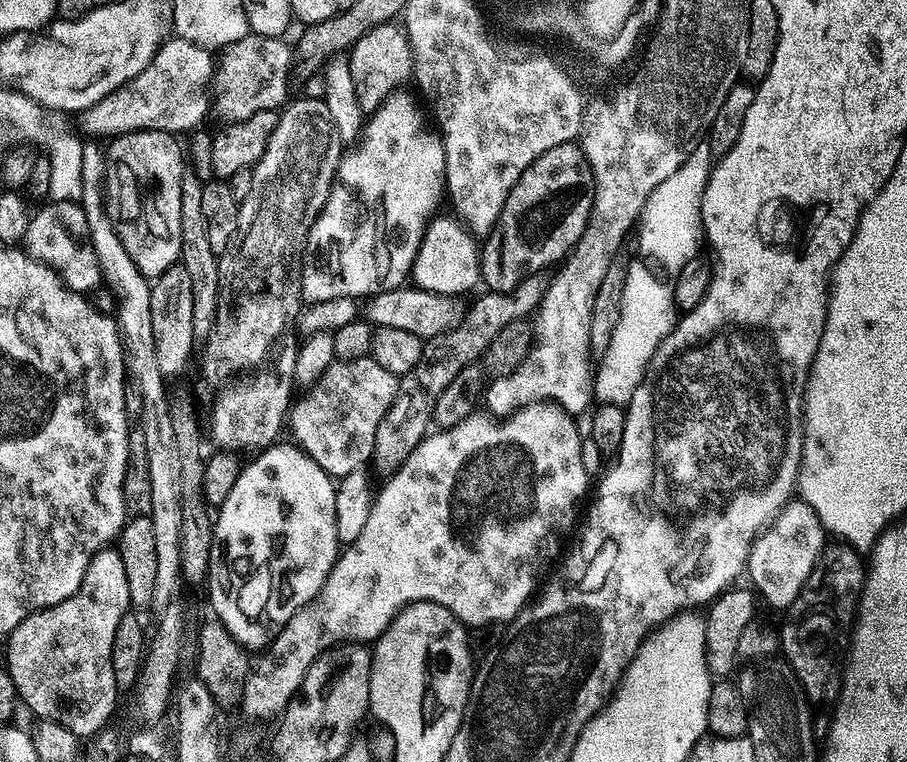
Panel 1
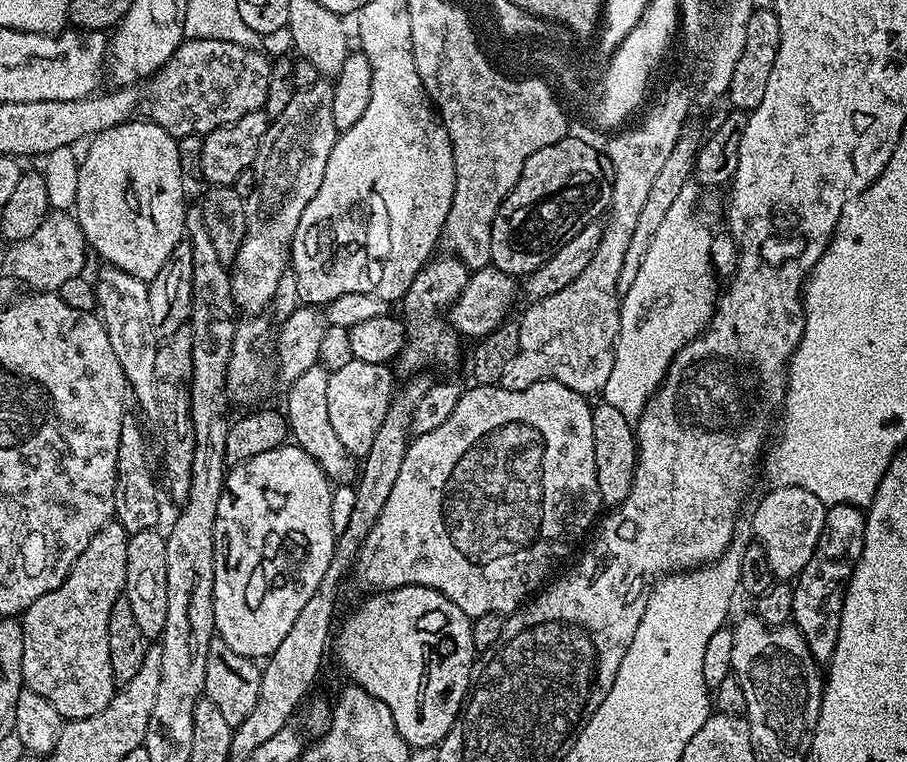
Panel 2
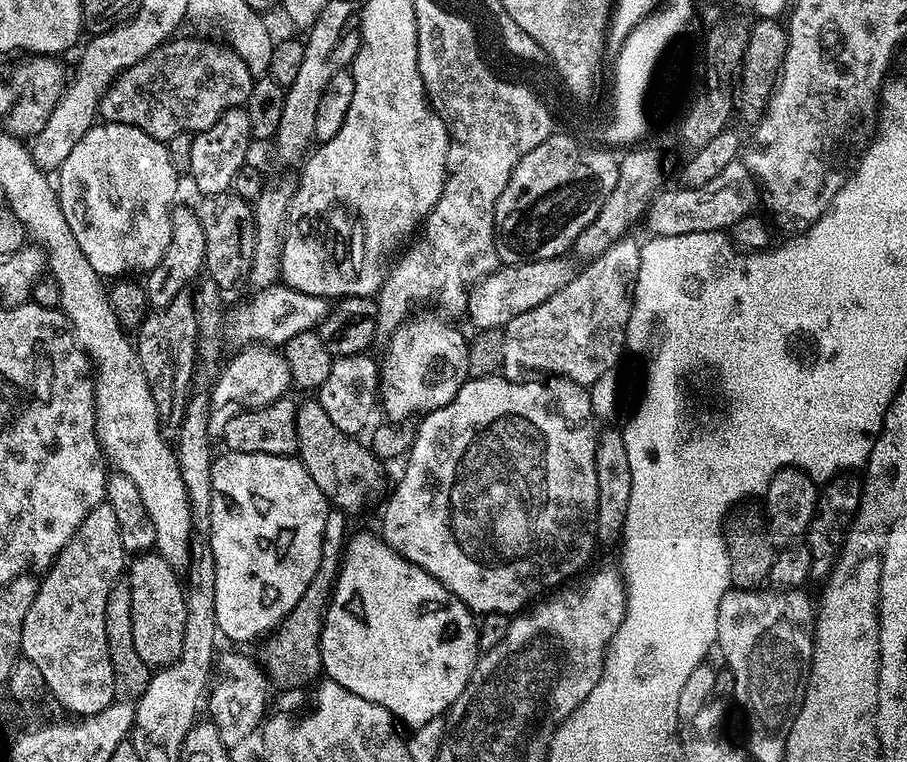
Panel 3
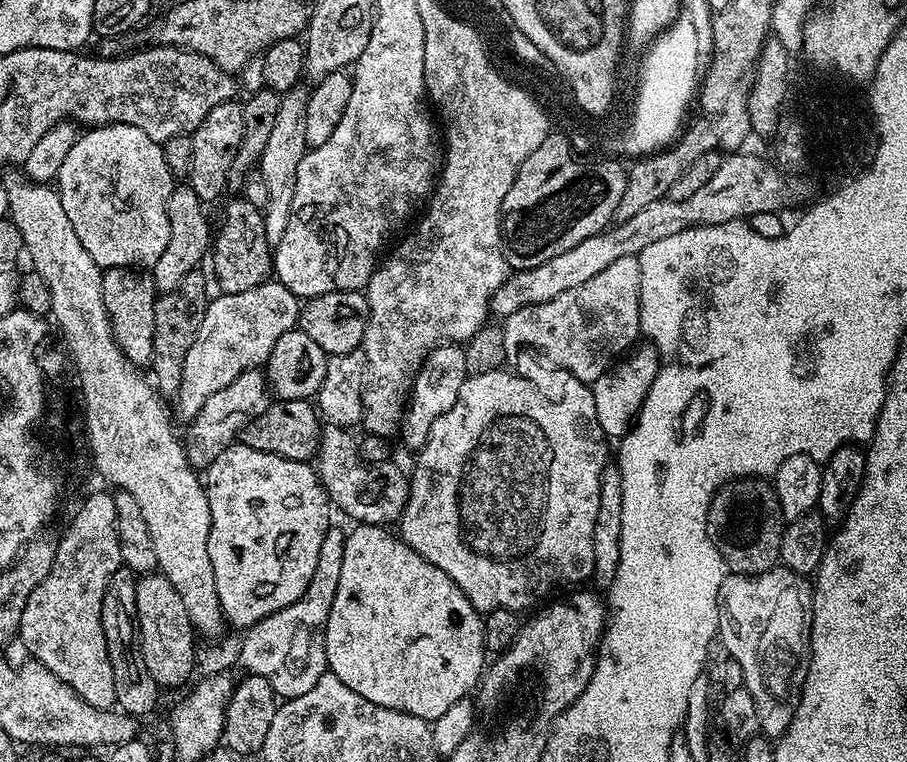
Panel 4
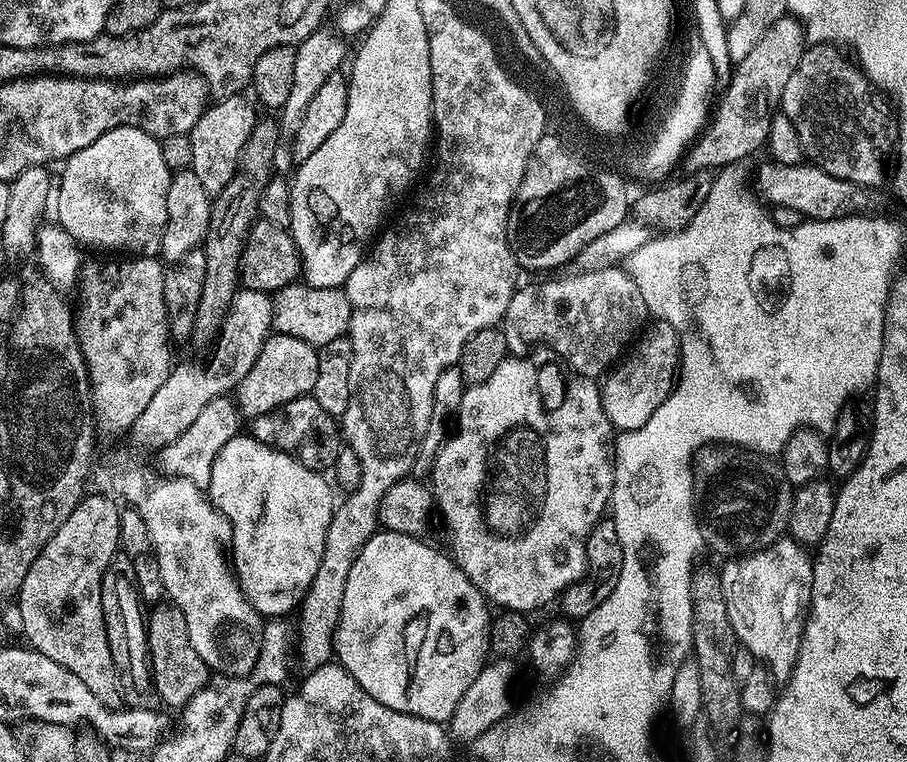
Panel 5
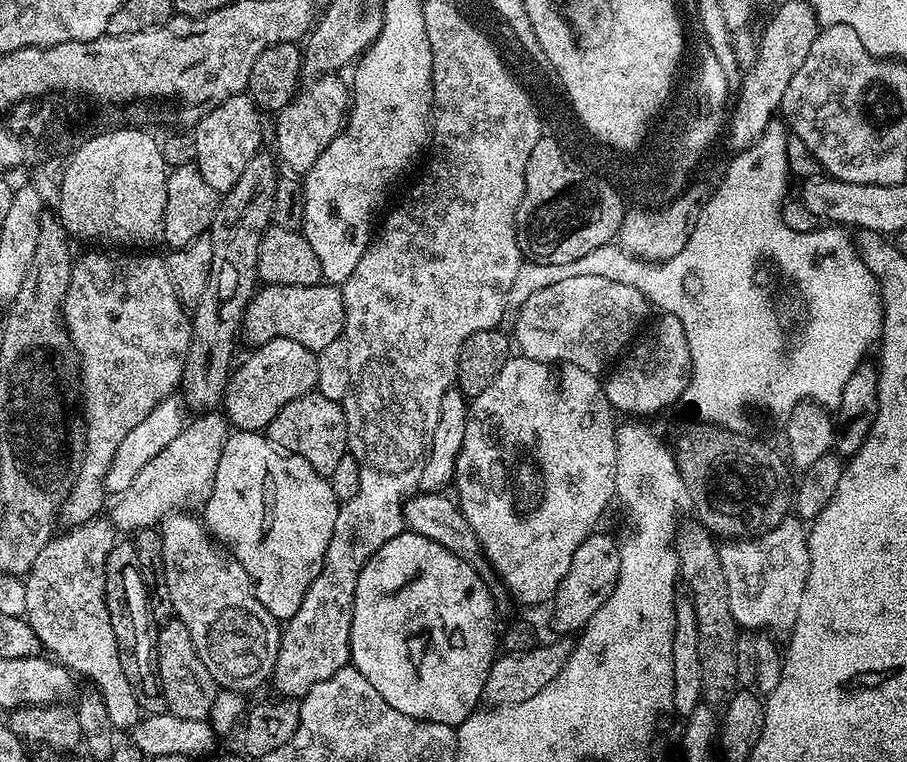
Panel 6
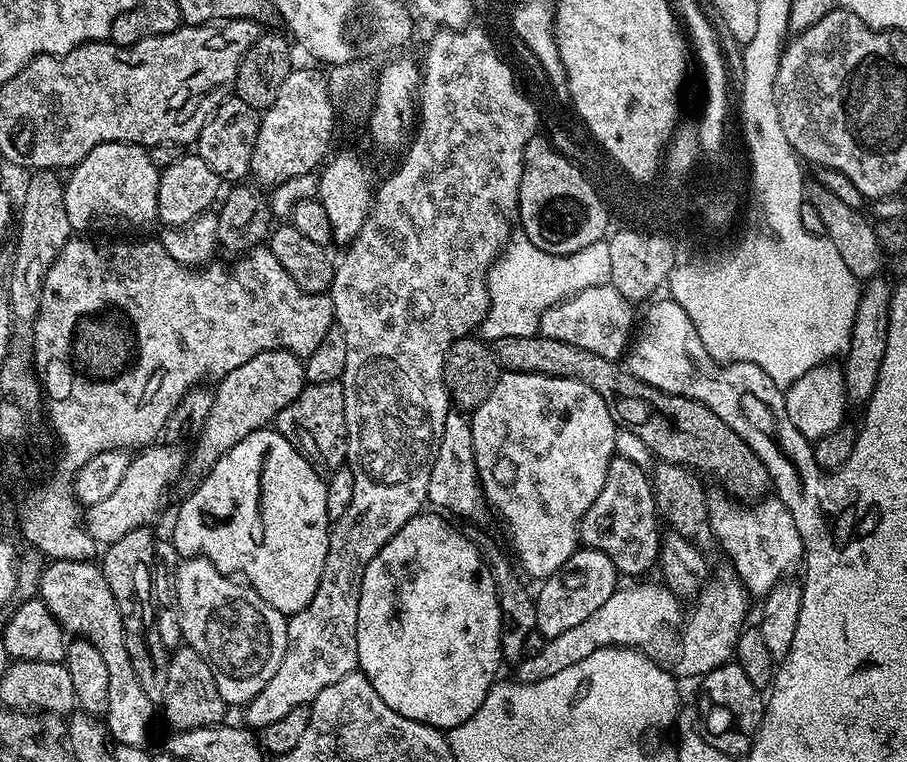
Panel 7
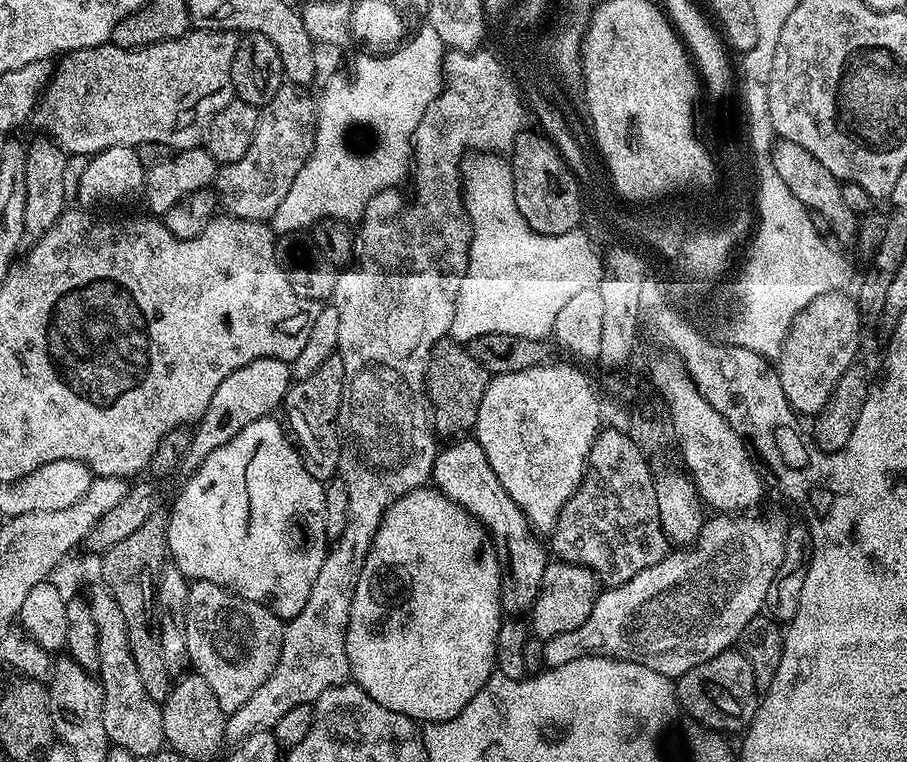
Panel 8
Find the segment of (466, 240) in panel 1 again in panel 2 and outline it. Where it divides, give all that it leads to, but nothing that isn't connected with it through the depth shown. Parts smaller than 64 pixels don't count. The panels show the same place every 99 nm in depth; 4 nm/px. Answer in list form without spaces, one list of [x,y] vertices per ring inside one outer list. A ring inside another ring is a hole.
[[[451,254],[440,255],[433,255],[432,259],[422,266],[422,270],[418,270],[402,301],[403,307],[408,307],[407,340],[398,357],[398,364],[406,371],[412,372],[408,374],[428,370],[424,368],[430,367],[431,364],[452,364],[460,352],[461,337],[450,327],[449,321],[443,315],[436,316],[436,308],[447,310],[452,307],[452,303],[466,286],[470,270],[458,257]]]

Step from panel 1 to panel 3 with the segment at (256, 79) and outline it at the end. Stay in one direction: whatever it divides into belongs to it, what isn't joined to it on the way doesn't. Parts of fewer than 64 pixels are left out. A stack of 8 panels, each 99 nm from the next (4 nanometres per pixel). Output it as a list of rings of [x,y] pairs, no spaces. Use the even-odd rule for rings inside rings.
[[[188,36],[185,40],[173,38],[168,43],[152,52],[147,59],[127,68],[107,95],[101,100],[99,115],[109,124],[134,126],[155,140],[168,141],[183,132],[198,133],[214,126],[218,118],[231,108],[247,105],[252,94],[254,75],[246,62],[235,50],[223,43],[211,44],[208,40],[195,40]]]

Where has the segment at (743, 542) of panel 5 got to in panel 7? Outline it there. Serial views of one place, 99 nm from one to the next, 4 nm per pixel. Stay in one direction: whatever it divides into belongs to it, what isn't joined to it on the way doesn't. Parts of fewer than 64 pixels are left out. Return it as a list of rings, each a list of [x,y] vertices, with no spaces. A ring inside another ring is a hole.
[[[511,336],[510,338],[498,338],[491,341],[492,353],[496,355],[496,361],[500,363],[501,369],[510,372],[537,372],[547,376],[573,376],[598,390],[606,402],[606,406],[612,411],[617,421],[631,426],[638,438],[648,447],[649,453],[665,464],[682,464],[685,468],[691,468],[697,473],[717,472],[720,476],[734,476],[740,478],[746,484],[769,483],[768,471],[764,464],[750,450],[750,446],[714,410],[710,410],[701,400],[691,400],[685,396],[675,396],[661,388],[651,388],[649,384],[643,384],[637,376],[632,375],[623,363],[602,358],[598,354],[590,354],[588,350],[582,350],[578,346],[570,346],[566,342],[558,342],[549,336]]]

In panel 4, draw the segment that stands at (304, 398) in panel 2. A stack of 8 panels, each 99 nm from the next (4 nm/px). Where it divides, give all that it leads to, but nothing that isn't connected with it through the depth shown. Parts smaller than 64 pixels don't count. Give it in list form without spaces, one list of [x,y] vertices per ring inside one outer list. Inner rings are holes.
[[[328,424],[321,431],[320,445],[314,457],[316,475],[333,505],[336,504],[356,524],[392,526],[400,519],[408,501],[410,476],[393,462],[368,463],[360,456],[357,437],[346,428]]]

